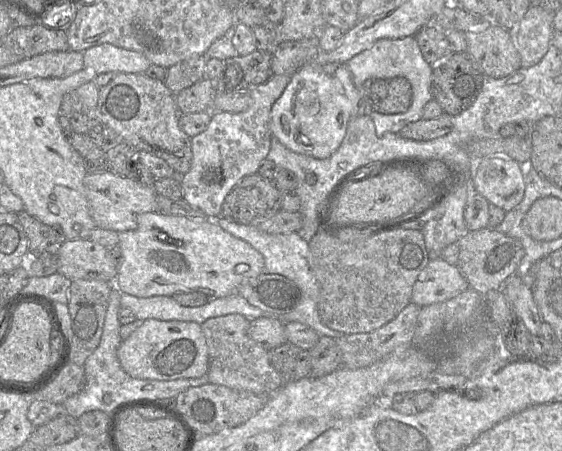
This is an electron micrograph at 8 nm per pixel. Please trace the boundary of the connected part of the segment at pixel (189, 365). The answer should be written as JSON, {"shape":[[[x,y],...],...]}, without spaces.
{"shape":[[[147,319],[127,339],[122,340],[117,356],[123,370],[138,379],[195,379],[206,375],[209,369],[208,347],[201,324],[190,321]]]}

